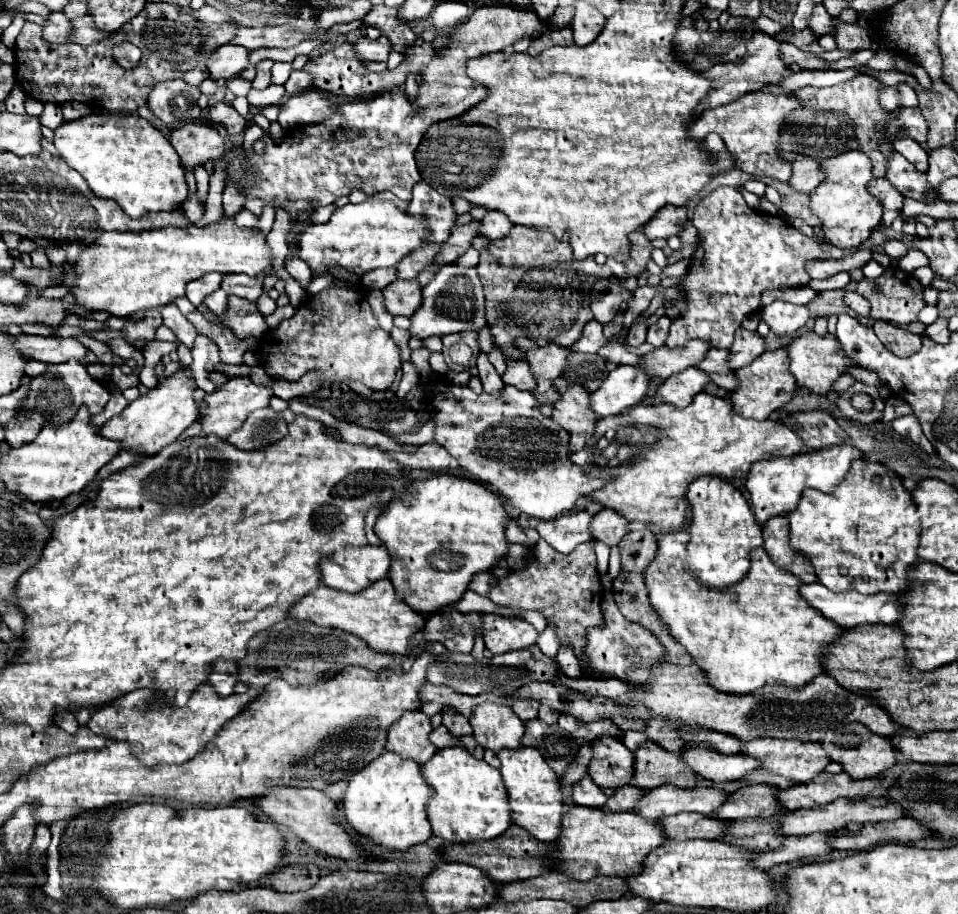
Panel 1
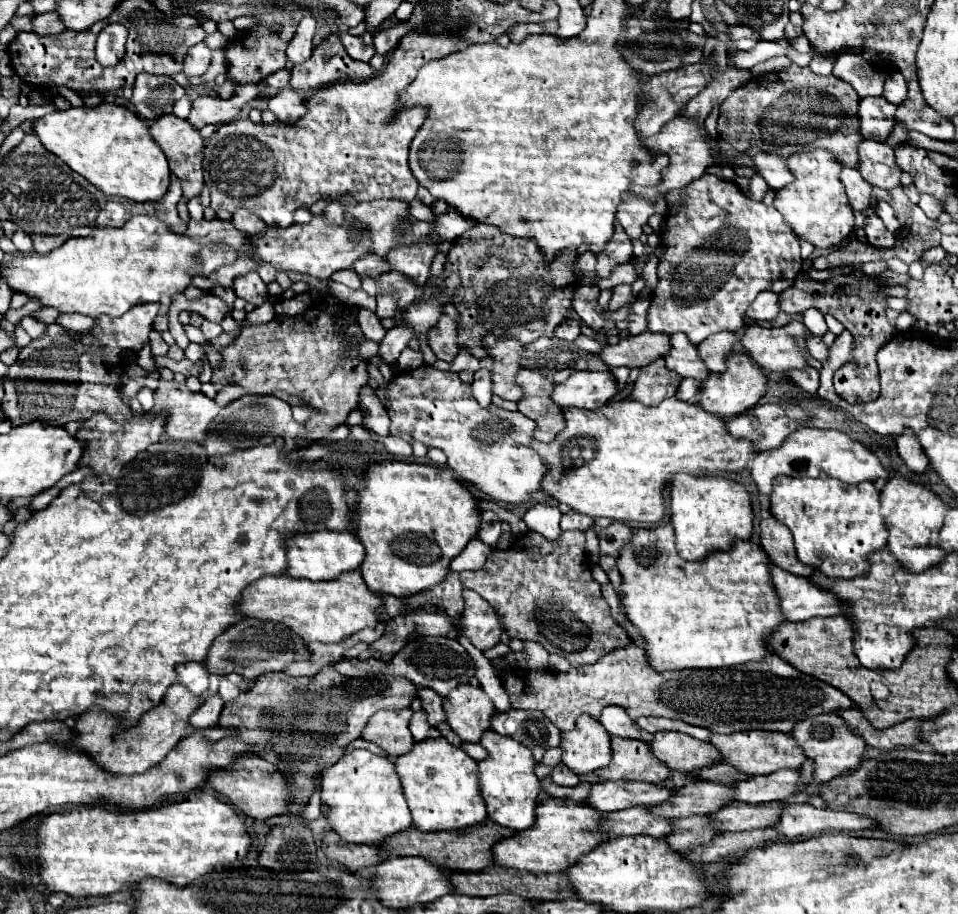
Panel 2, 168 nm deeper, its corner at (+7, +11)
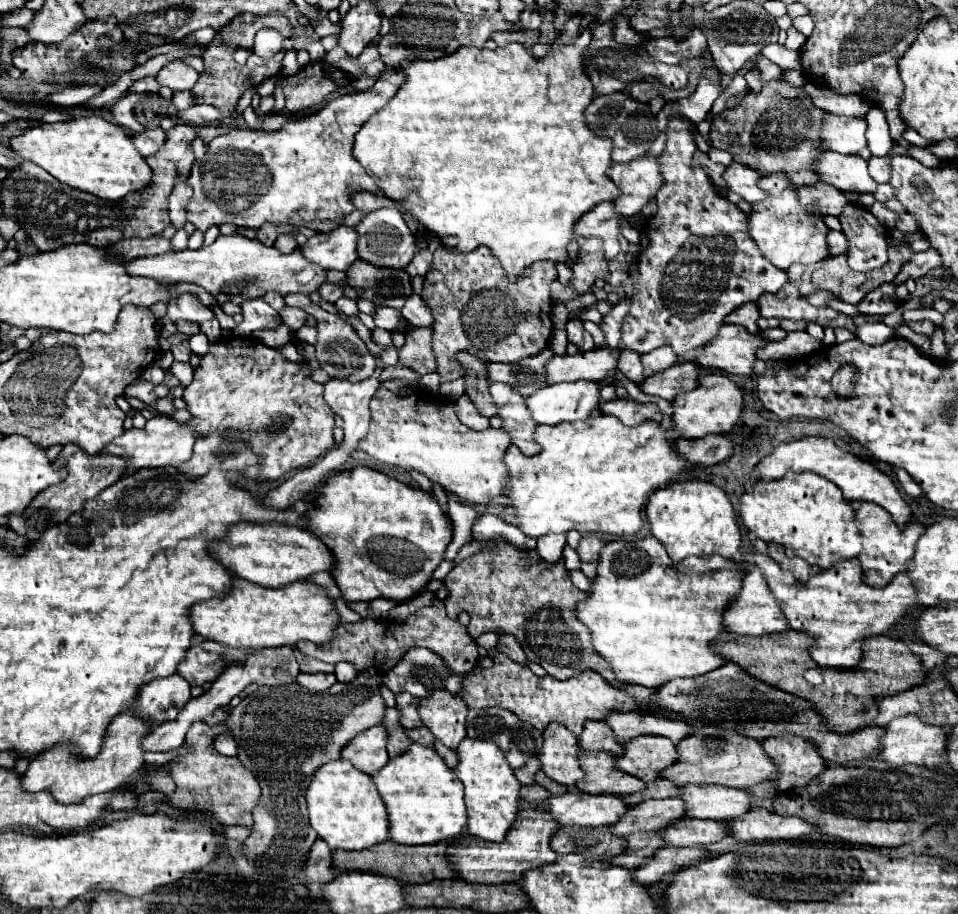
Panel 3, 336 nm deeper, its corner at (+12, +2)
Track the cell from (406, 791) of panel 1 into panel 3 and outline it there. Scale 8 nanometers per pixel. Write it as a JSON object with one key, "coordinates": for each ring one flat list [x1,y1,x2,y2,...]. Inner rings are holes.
{"coordinates":[[333,760,323,764,307,788,309,822,331,850,361,850,389,840,389,816,381,794,375,790,373,778,357,770,349,760]]}

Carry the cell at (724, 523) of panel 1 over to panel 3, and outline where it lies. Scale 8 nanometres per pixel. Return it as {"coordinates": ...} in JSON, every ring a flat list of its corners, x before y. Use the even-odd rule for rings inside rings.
{"coordinates":[[685,480,659,488,649,496,645,514,651,534,663,542,673,562,681,562,687,556,719,554,725,558,737,558,739,554,741,530,733,504,721,488,709,482]]}

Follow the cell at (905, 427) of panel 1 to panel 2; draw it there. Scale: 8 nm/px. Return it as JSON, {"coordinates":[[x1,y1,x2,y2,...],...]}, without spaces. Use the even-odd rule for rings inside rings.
{"coordinates":[[906,431,906,435,902,435,902,439,896,439,896,447,898,447,898,455,902,457,902,461,908,465,908,469,912,473,924,473,928,463,926,463,926,455,922,455,922,447,918,447,918,441,914,439,914,435,910,435,910,431]]}

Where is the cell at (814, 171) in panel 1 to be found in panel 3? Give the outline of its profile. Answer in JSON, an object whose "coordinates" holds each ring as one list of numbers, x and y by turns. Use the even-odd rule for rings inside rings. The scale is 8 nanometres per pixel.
{"coordinates":[[735,160,725,170,729,190,737,192,747,202,765,200,763,188,757,188,757,178,761,178,759,172,753,172,753,168,745,168,745,164,737,164]]}

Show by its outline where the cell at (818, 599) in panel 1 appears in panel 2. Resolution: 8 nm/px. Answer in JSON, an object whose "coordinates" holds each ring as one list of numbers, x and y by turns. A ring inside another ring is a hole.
{"coordinates":[[770,563,770,577,774,589,780,597,780,609,784,621,806,621,812,617,830,617,846,613,846,605,838,601,838,597,814,587,806,577,798,577,782,571,774,563]]}

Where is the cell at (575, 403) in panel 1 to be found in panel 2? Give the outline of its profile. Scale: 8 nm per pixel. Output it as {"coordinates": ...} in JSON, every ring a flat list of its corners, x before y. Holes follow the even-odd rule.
{"coordinates":[[520,369,516,383,522,387,524,397,518,401,518,411,536,423,534,439,550,443,564,427,562,409,550,403,550,391,546,391,546,379,530,369]]}

